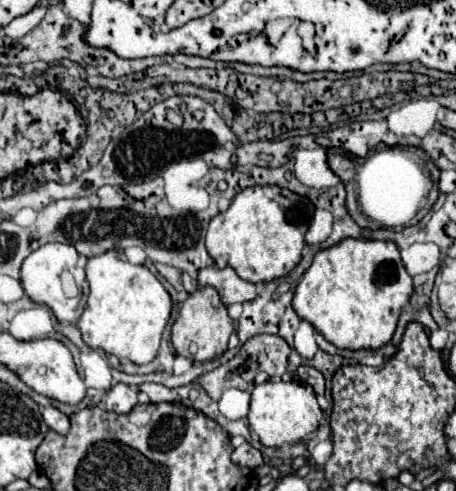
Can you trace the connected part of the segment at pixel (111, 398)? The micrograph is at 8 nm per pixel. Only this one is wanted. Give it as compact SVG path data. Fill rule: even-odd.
M117 383L115 387L111 387L107 391L107 397L105 397L107 411L117 413L117 415L121 415L121 413L127 415L135 405L137 405L137 391L133 387Z

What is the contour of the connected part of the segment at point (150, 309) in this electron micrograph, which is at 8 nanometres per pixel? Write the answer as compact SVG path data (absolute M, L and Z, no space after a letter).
M107 251L91 257L87 261L86 279L91 293L77 323L83 341L93 349L129 359L135 365L151 363L171 315L171 297L159 279L145 265L129 263L121 251Z

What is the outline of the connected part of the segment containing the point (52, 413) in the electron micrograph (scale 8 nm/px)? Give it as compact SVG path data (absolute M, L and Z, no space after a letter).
M45 407L45 409L41 411L41 415L43 415L47 427L53 429L55 433L65 435L65 433L69 431L69 417L63 415L59 409L55 409L55 407Z

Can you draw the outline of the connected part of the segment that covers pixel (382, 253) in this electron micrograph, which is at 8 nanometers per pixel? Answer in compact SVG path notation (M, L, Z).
M343 239L339 245L315 255L297 285L293 309L299 319L309 321L339 349L379 349L391 341L399 313L411 293L413 281L401 263L395 243Z

